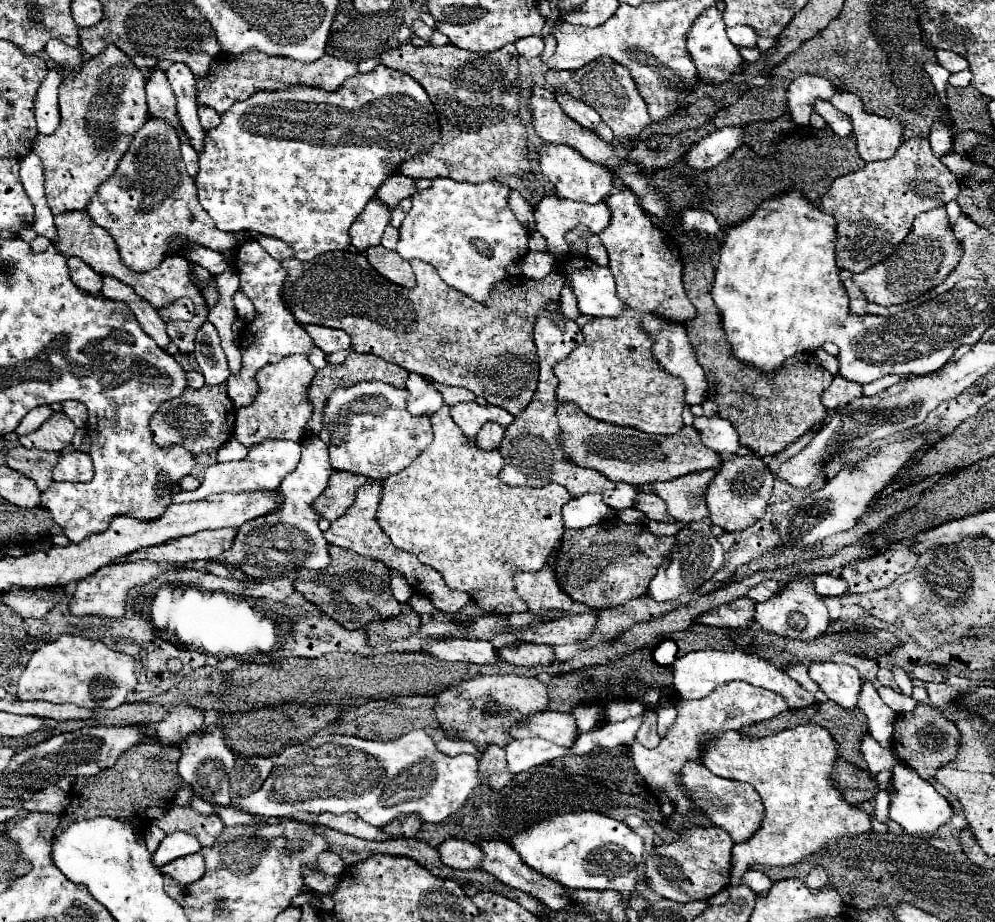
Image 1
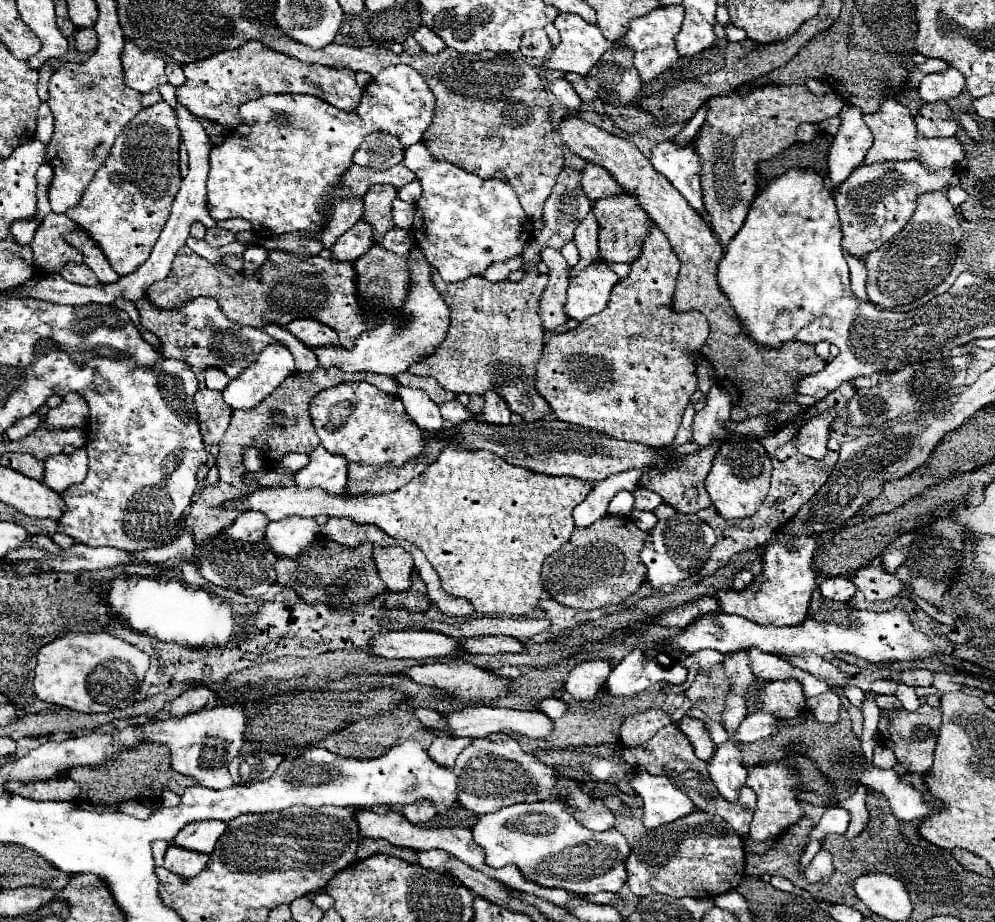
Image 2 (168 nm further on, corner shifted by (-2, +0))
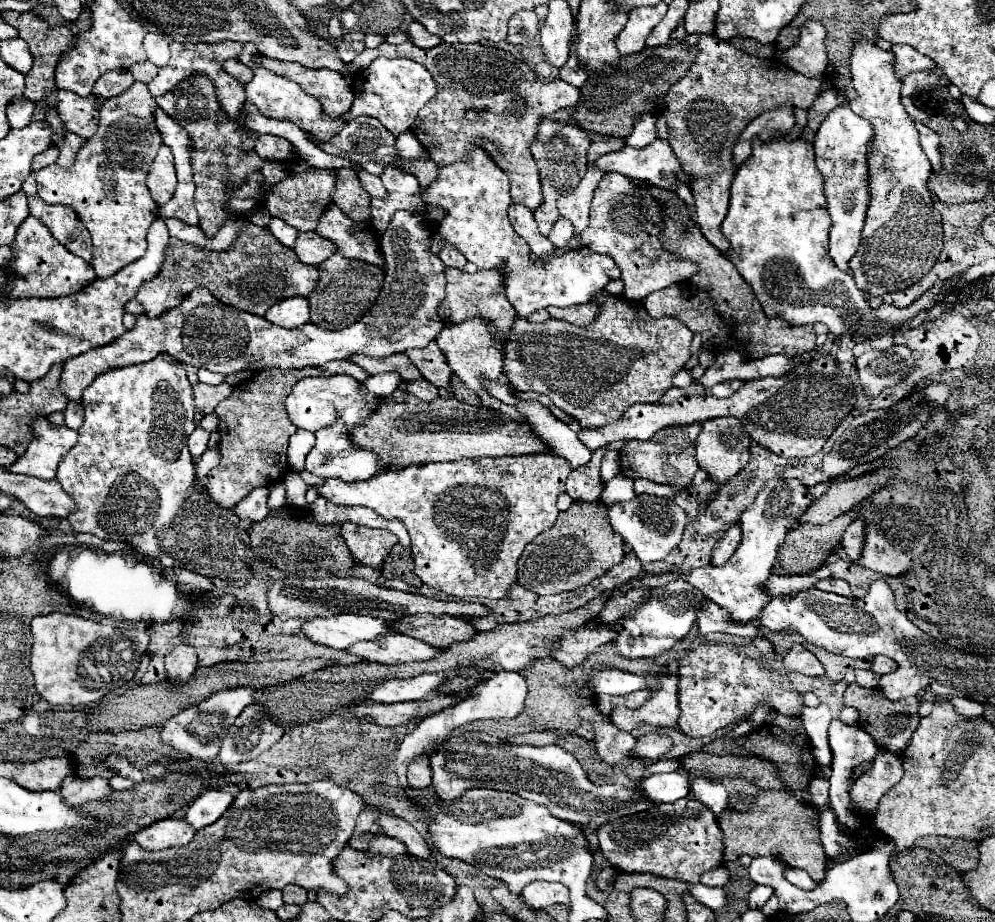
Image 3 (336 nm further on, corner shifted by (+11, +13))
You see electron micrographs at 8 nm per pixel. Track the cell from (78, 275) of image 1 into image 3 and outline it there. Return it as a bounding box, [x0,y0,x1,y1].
[5,217,97,297]

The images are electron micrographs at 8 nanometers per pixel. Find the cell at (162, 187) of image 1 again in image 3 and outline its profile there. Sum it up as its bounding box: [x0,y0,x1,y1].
[35,83,163,279]

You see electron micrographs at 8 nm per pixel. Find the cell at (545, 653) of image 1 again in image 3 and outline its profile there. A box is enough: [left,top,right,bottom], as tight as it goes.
[393,615,475,649]

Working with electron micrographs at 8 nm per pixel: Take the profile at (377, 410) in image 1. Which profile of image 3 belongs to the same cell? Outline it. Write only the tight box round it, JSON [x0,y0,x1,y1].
[285,375,381,431]

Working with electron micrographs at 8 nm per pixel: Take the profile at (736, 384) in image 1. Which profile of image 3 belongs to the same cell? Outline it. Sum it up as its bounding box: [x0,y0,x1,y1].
[643,181,815,359]

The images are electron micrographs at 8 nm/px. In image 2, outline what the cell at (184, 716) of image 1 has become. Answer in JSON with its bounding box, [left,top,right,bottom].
[170,686,212,716]

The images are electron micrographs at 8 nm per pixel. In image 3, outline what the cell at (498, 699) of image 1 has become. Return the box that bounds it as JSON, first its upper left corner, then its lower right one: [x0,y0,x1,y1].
[349,633,441,665]

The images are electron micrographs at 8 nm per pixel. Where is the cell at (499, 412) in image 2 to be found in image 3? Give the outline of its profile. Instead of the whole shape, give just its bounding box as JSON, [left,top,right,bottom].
[437,317,503,397]

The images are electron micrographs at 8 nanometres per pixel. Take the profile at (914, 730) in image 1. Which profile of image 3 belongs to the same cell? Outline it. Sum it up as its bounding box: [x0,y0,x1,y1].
[843,683,921,755]

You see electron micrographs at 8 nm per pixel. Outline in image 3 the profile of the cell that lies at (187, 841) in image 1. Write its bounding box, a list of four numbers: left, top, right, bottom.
[183,789,235,831]

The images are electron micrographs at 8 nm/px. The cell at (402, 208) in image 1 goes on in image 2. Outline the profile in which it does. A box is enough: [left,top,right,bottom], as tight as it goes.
[392,198,414,228]

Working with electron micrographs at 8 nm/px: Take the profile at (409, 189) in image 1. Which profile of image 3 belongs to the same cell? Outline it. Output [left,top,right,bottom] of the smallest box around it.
[333,169,371,221]

